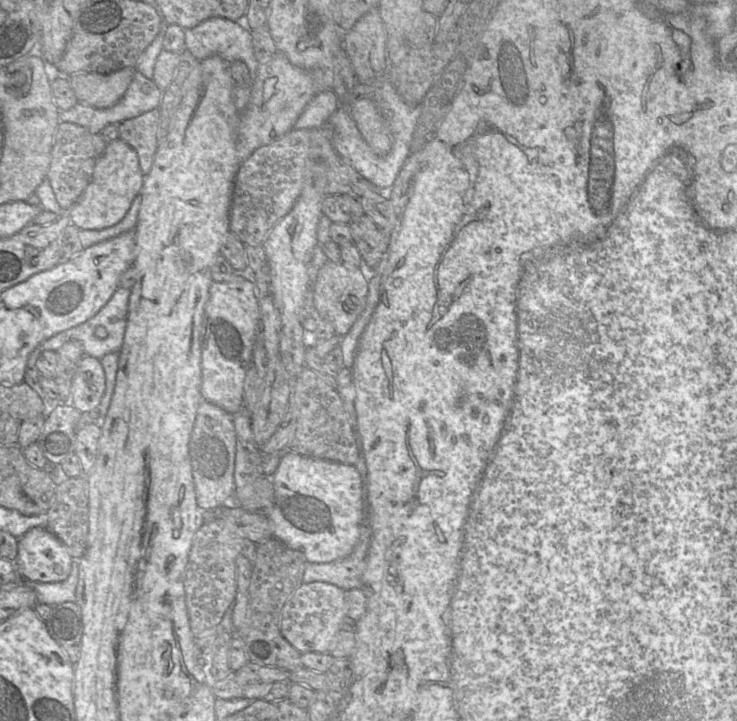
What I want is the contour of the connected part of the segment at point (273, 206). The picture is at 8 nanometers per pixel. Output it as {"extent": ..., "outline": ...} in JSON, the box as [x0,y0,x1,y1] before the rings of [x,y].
{"extent":[230,125,389,246],"outline":[[[328,125],[318,128],[307,128],[301,130],[292,129],[284,136],[273,141],[272,143],[256,149],[245,161],[243,161],[240,164],[235,179],[234,192],[230,209],[230,232],[235,234],[245,245],[251,245],[251,246],[263,245],[263,243],[266,241],[268,235],[270,234],[274,226],[292,209],[305,185],[313,185],[313,187],[323,196],[349,195],[355,198],[375,199],[380,196],[381,191],[389,191],[389,190],[379,190],[375,185],[373,185],[370,181],[365,179],[361,174],[359,174],[353,167],[351,167],[341,158],[341,156],[336,152],[333,146],[332,130]]]}

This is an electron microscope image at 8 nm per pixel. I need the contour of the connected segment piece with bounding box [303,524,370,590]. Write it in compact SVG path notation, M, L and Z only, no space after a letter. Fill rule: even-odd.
M369 524L353 551L336 561L310 563L305 566L303 583L314 581L335 585L343 590L362 589L362 577L370 548Z

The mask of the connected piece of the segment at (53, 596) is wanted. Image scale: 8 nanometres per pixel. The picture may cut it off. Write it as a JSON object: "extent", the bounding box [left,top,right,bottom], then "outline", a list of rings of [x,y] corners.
{"extent":[26,557,80,606],"outline":[[[71,557],[69,576],[61,582],[43,583],[26,581],[35,591],[37,602],[54,606],[63,602],[76,602],[76,587],[79,576],[80,559]]]}

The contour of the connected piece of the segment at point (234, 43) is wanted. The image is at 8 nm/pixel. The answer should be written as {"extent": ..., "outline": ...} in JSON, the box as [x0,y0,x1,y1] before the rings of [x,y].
{"extent":[184,17,260,84],"outline":[[[212,17],[184,31],[186,50],[195,58],[219,56],[228,63],[242,61],[249,69],[253,84],[260,63],[253,52],[251,30],[235,21]]]}

